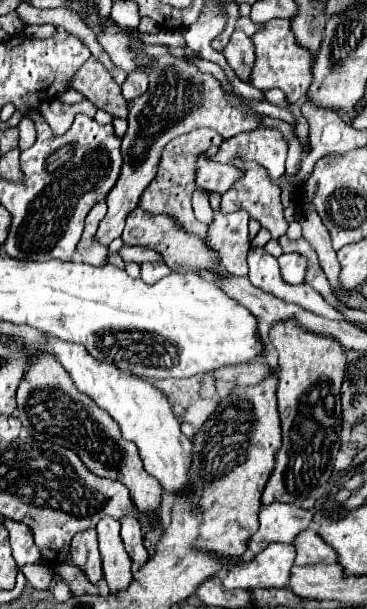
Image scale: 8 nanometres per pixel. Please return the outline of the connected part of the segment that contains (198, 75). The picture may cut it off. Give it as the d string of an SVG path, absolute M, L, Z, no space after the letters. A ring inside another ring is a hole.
M147 46L147 54L151 54L151 58L159 58L159 76L155 76L155 92L147 92L135 102L129 102L129 130L121 142L121 174L107 196L109 210L99 222L95 234L95 242L103 246L109 246L115 238L121 236L125 218L133 208L137 208L139 194L155 176L159 154L169 140L197 128L213 128L221 138L231 138L259 126L257 118L229 106L229 102L223 98L219 80L215 80L211 74L203 74L193 64L171 56L163 46Z

